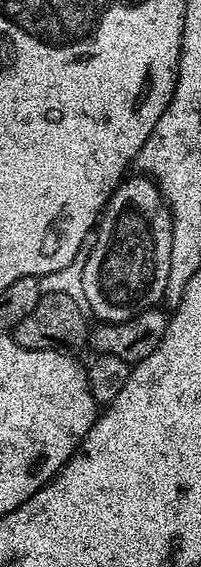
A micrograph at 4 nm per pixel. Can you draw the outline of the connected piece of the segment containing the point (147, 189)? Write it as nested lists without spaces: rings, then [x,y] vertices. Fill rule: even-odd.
[[[136,177],[122,180],[107,200],[95,227],[94,247],[83,268],[89,314],[101,322],[125,322],[156,307],[168,282],[173,215],[152,177]]]

